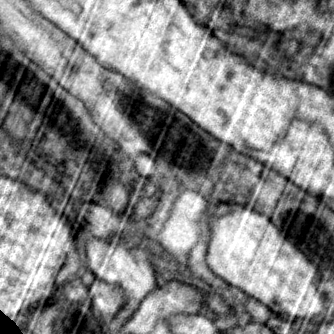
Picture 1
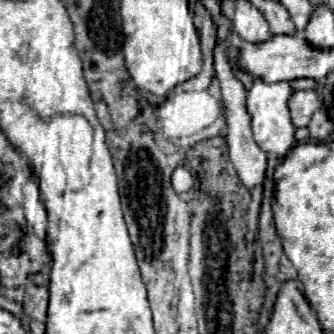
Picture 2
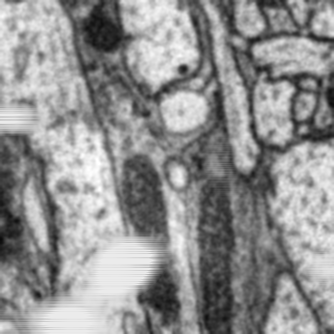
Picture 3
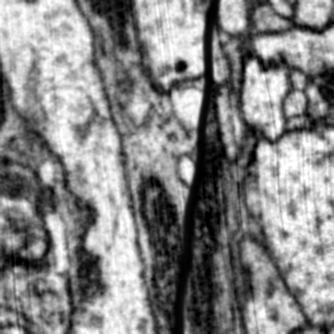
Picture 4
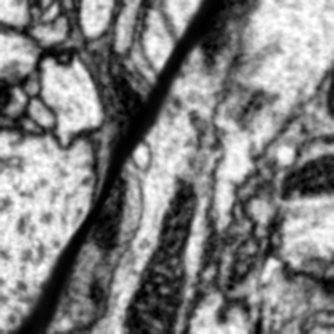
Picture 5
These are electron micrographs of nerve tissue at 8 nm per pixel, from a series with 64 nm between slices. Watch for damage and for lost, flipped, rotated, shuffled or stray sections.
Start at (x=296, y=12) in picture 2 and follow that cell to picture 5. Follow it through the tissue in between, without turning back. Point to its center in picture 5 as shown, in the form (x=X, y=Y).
(x=50, y=14)

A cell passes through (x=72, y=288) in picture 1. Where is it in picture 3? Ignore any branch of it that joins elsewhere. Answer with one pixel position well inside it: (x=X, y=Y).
(x=325, y=117)

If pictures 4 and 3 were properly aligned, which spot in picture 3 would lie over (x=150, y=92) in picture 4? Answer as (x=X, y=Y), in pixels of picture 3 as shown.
(x=135, y=89)

